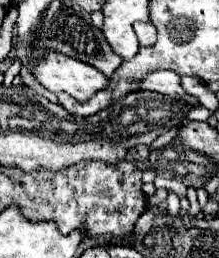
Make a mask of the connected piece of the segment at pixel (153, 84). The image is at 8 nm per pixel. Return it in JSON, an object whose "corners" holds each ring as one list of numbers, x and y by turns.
{"corners":[[157,70,157,72,151,72,145,76,145,80,141,80,139,84,141,88,147,88,147,90,157,90,159,94,165,94,165,96,171,96,171,98,183,98,191,104,199,104,193,96,185,94,185,90,181,88,181,82,179,82,179,76,169,72,169,70]]}

